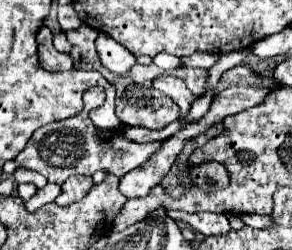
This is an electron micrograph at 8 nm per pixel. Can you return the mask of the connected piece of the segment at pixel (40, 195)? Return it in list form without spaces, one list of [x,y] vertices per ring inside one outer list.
[[[47,183],[47,185],[45,185],[43,189],[39,189],[29,201],[25,201],[25,207],[27,207],[29,211],[37,211],[39,207],[55,201],[59,193],[61,193],[61,185],[57,185],[57,183]]]

